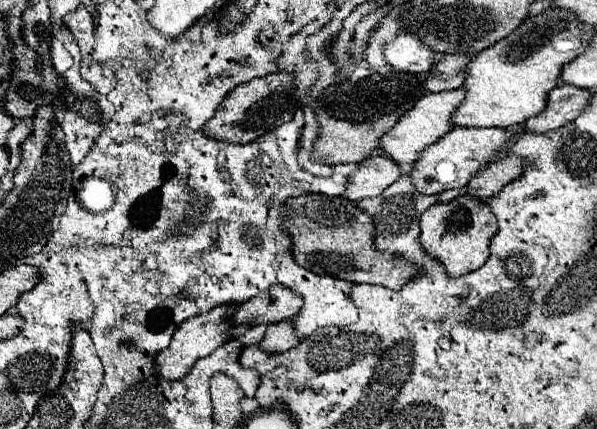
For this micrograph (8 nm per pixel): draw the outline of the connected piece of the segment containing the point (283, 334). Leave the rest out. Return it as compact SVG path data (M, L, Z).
M281 321L267 327L265 337L259 341L259 349L263 349L265 353L285 353L297 343L299 339L295 337L295 333L291 333L291 323Z

